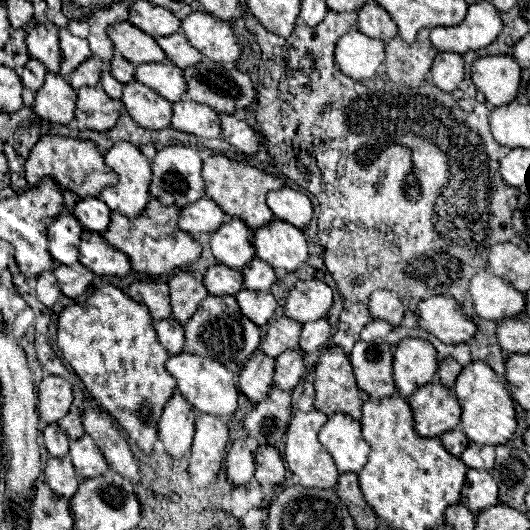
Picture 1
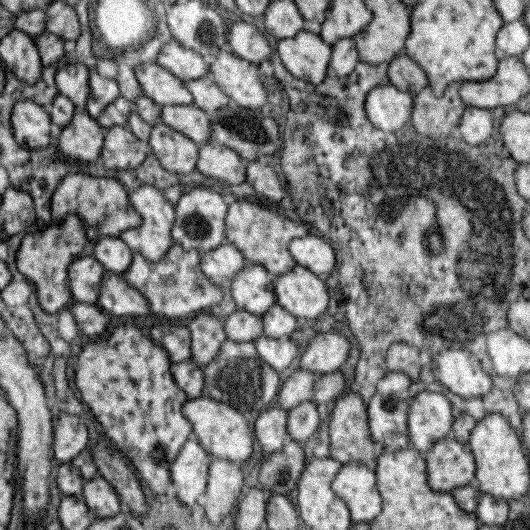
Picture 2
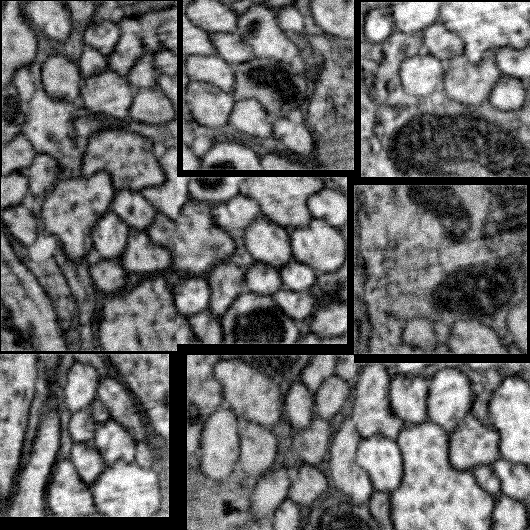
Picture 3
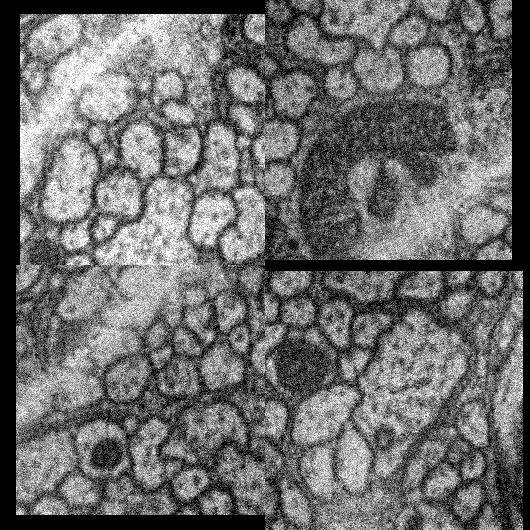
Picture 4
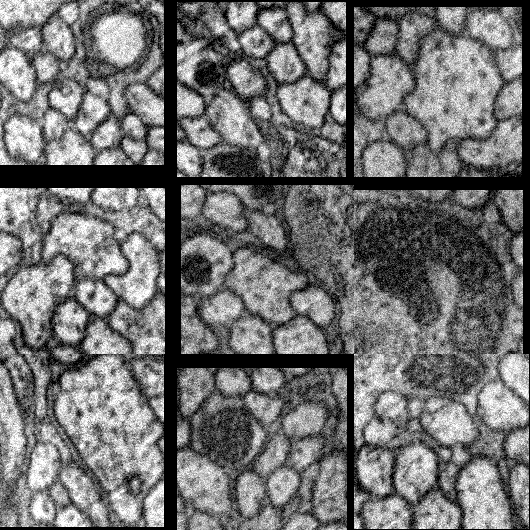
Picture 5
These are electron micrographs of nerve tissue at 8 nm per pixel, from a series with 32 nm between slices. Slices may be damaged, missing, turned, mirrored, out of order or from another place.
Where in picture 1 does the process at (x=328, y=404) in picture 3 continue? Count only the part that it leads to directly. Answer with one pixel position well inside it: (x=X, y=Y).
(x=290, y=366)

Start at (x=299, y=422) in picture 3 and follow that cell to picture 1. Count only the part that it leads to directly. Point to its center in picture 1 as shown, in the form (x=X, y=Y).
(x=258, y=375)

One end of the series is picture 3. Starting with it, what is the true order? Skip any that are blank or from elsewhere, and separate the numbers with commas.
3, 5, 4, 2, 1

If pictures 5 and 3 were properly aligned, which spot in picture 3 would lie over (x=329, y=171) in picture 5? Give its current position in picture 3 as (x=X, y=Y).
(x=368, y=90)

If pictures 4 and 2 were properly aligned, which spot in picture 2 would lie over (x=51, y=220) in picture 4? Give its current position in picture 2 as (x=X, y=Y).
(x=517, y=493)

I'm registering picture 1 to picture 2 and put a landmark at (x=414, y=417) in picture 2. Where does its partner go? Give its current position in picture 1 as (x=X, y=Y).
(x=397, y=364)

